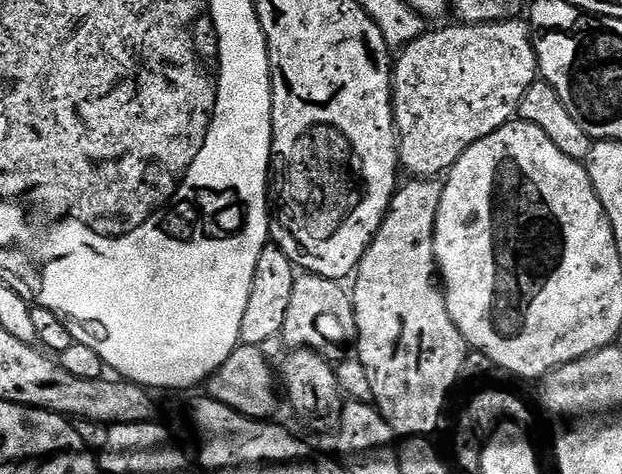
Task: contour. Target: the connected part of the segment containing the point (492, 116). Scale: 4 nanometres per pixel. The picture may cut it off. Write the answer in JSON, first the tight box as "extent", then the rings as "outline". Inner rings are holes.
{"extent":[391,18,539,178],"outline":[[[520,18],[517,20],[506,20],[505,22],[493,22],[492,24],[460,24],[458,22],[452,23],[452,28],[439,28],[434,30],[428,30],[424,32],[421,38],[417,38],[413,42],[409,42],[403,49],[398,53],[397,59],[393,64],[393,71],[391,73],[391,104],[395,108],[395,131],[399,138],[399,162],[404,169],[407,168],[411,171],[410,175],[415,178],[439,178],[444,174],[450,172],[451,167],[457,162],[457,158],[461,158],[461,154],[465,150],[469,150],[469,146],[473,146],[473,142],[481,142],[481,138],[485,138],[489,134],[493,134],[501,126],[511,123],[512,120],[516,119],[519,103],[521,98],[525,98],[525,90],[529,90],[529,86],[533,86],[539,76],[539,63],[537,62],[537,54],[535,53],[535,42],[531,34],[531,30],[526,19]]]}

